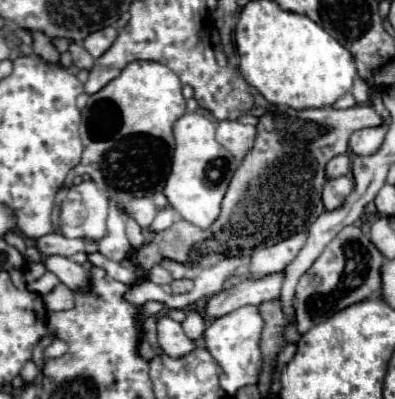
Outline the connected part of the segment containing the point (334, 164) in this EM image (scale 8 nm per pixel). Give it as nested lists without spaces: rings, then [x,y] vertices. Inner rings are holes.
[[[349,154],[335,156],[335,158],[329,160],[329,164],[327,164],[327,178],[343,176],[343,174],[349,172],[349,168],[351,168],[351,158],[349,158]]]

